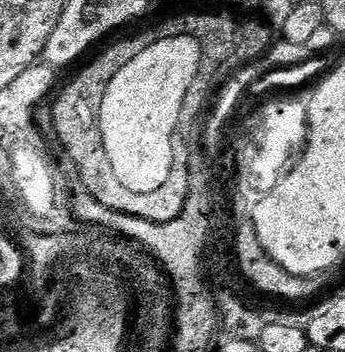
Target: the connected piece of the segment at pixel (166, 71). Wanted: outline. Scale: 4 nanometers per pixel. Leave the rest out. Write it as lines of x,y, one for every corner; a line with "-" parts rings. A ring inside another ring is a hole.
189,34
174,35
172,39
160,40
152,44
152,48
144,48
136,60
124,64
120,72
108,84
108,92
104,92
104,100
100,108
98,123
102,133
104,152
108,152
108,161
120,179
124,188
132,192
156,192
167,181
172,169
172,134
177,132
177,120
180,115
180,104
187,96
200,71
201,45

